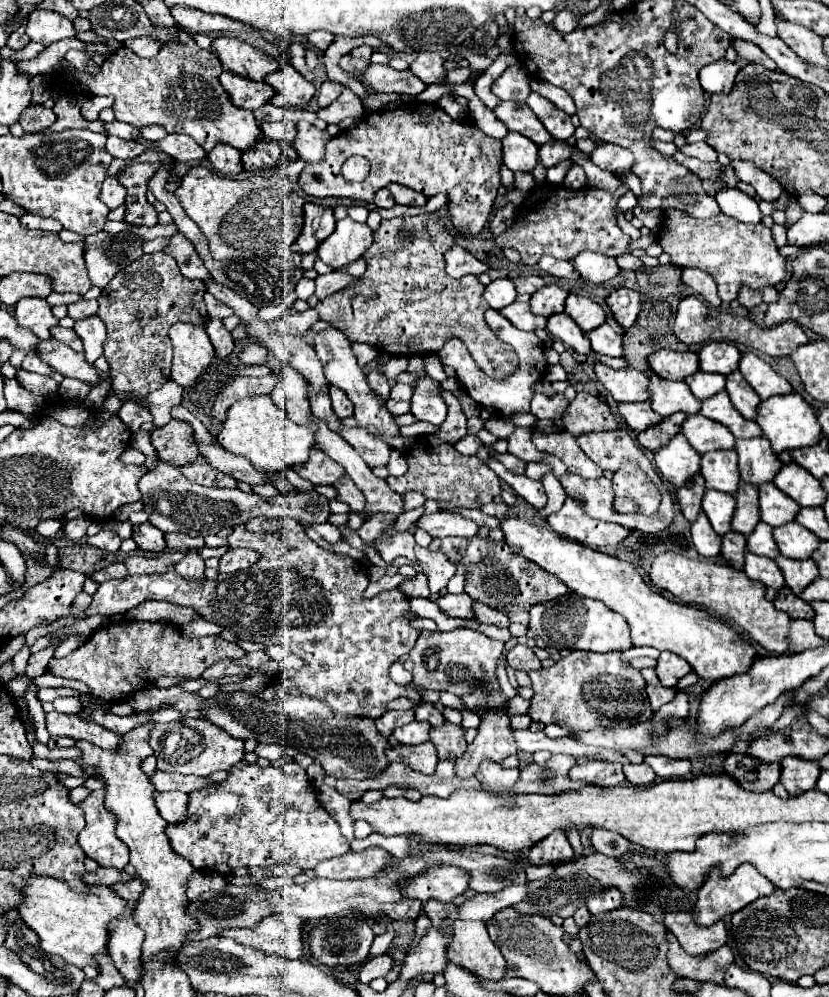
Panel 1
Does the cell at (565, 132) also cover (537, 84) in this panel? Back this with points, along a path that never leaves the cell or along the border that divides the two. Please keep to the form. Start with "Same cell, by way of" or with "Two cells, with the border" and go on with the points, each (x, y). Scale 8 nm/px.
Two cells, with the border (531, 92), (539, 93), (548, 101), (553, 102), (560, 111), (564, 111), (564, 113), (571, 116)

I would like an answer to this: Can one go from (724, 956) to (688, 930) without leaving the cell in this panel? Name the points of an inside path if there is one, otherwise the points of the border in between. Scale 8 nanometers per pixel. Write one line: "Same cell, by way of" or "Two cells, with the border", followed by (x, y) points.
Two cells, with the border (667, 930), (676, 936), (680, 947), (686, 953), (690, 953), (690, 955), (709, 953), (711, 950), (719, 949), (722, 945), (726, 944)

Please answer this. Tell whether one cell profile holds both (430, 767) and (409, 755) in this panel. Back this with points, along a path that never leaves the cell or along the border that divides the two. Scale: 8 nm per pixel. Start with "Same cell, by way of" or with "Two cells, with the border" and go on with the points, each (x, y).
Same cell, by way of (420, 759)

